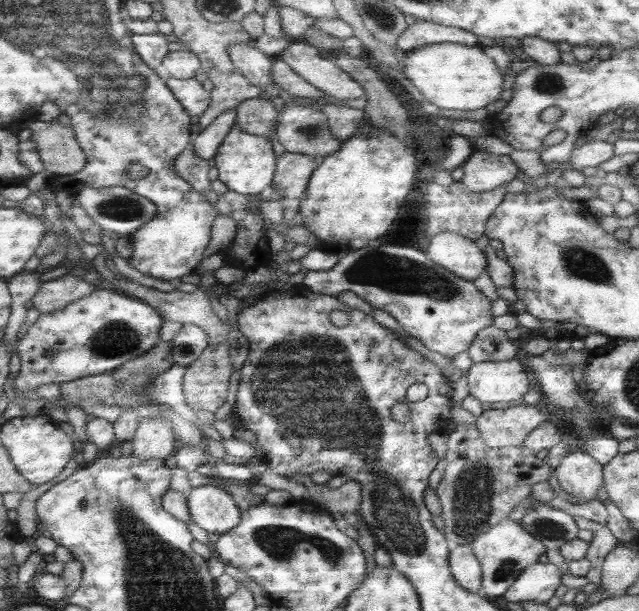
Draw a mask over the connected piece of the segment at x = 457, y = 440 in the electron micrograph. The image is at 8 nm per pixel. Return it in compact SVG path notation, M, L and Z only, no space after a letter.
M455 424L448 431L448 450L445 471L435 493L442 509L445 537L452 545L470 544L500 521L508 518L512 509L531 495L532 486L548 481L554 469L545 459L536 457L523 445L505 448L490 448L480 437L473 424Z

